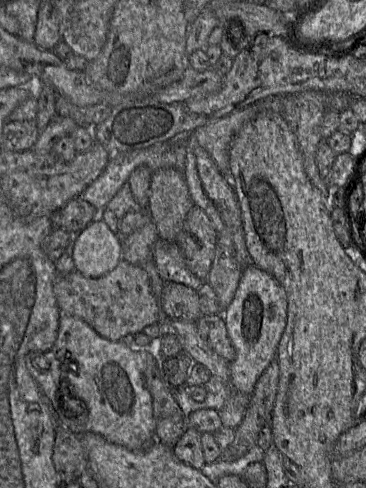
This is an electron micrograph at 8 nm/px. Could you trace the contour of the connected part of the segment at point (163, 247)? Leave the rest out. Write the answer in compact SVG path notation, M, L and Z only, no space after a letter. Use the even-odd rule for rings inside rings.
M160 237L154 244L155 265L164 282L176 282L198 290L207 280L202 280L187 267L183 253L176 242Z

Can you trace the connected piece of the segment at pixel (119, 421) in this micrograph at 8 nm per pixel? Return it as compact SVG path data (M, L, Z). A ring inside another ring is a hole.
M62 313L59 319L59 327L56 341L52 348L46 352L29 352L25 356L27 369L31 376L39 385L42 393L51 401L56 417L56 425L58 418L64 418L76 424L84 424L85 432L92 432L103 436L107 441L126 447L132 451L142 451L146 449L155 438L155 419L153 416L152 396L145 385L145 370L148 366L154 366L156 353L152 349L131 349L125 343L120 341L110 341L100 336L89 324L79 317Z

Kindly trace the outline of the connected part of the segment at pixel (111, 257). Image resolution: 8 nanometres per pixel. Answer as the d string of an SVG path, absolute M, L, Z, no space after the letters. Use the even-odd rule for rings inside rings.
M101 219L101 220L94 220L92 221L88 226L86 226L83 230L80 232L70 232L70 233L78 233L78 236L76 238L76 241L74 243L74 249L73 249L73 261L75 264L75 268L77 271L82 273L84 276L89 277L89 278L99 278L113 270L119 261L122 259L122 243L121 243L121 237L119 234L115 234L109 227L108 225Z

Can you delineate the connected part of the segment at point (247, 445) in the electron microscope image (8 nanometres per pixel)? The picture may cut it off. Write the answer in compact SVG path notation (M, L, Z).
M275 358L257 380L245 416L235 428L233 442L222 450L221 460L236 461L257 445L260 431L271 424L278 382L279 365Z

